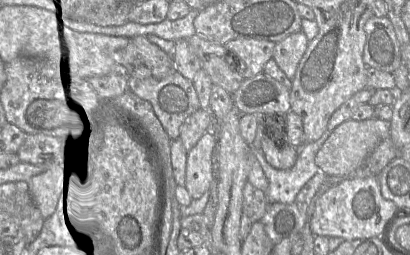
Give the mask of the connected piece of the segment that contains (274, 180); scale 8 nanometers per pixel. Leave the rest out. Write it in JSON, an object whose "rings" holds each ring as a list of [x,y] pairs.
{"rings":[[[259,117],[256,138],[249,149],[259,162],[267,178],[268,187],[264,193],[268,203],[290,204],[305,184],[317,172],[321,171],[315,163],[315,157],[331,132],[325,131],[318,140],[312,143],[304,143],[301,147],[295,147],[298,149],[298,156],[292,168],[288,170],[275,169],[265,161],[259,149],[264,134],[263,119],[265,118]]]}

